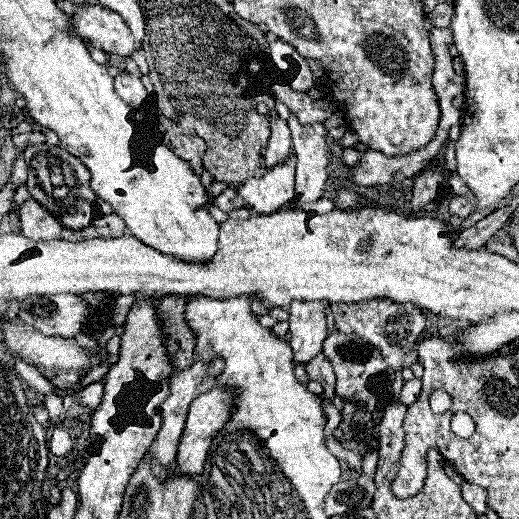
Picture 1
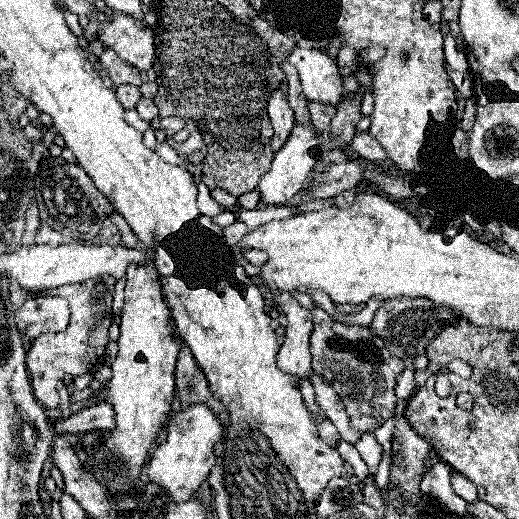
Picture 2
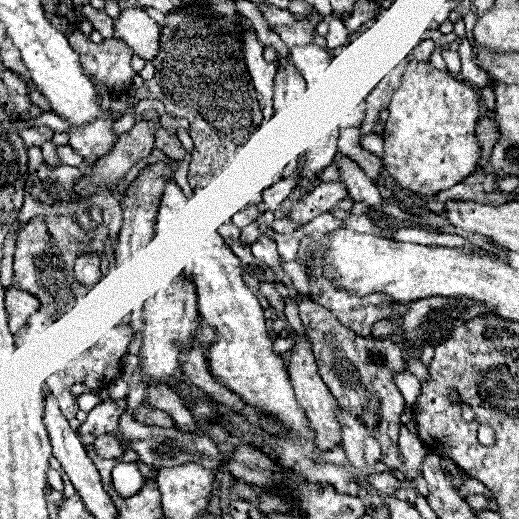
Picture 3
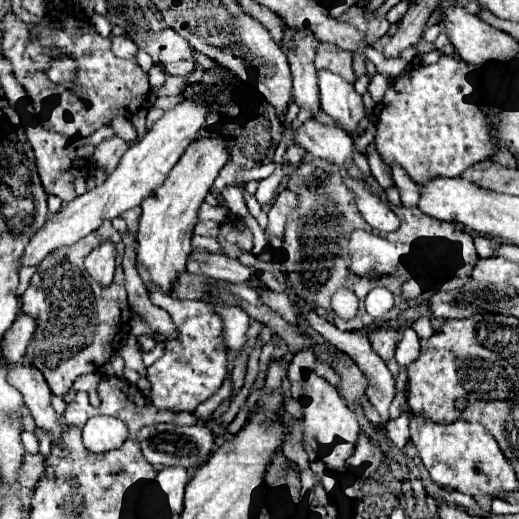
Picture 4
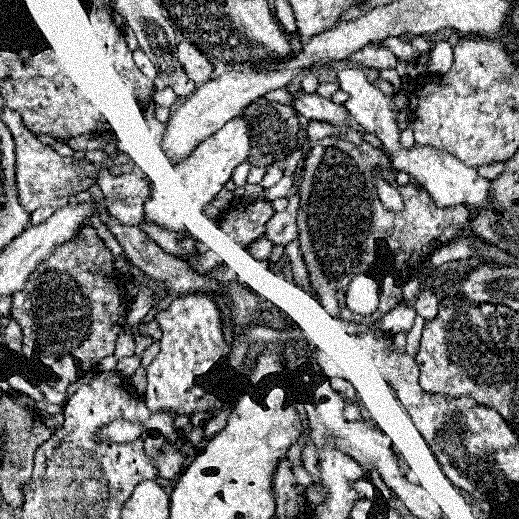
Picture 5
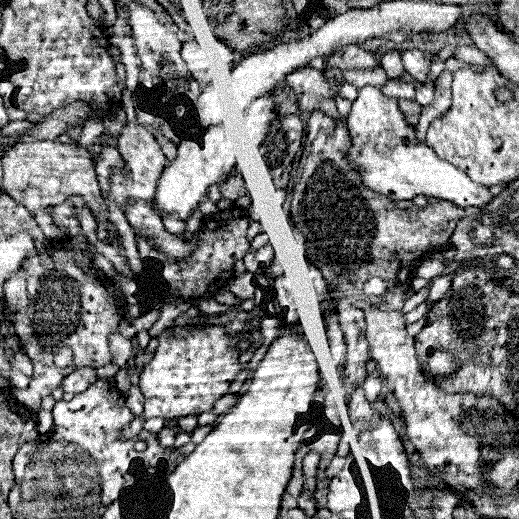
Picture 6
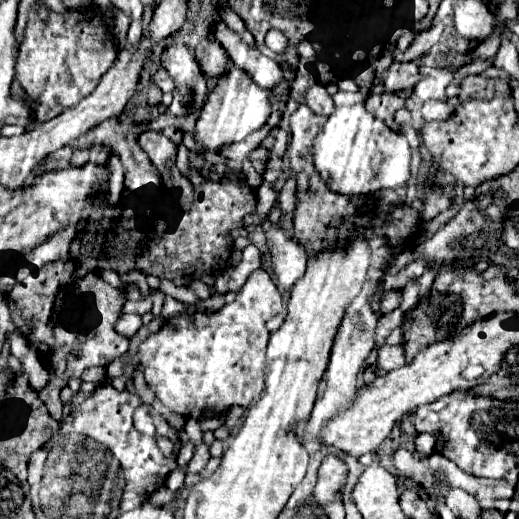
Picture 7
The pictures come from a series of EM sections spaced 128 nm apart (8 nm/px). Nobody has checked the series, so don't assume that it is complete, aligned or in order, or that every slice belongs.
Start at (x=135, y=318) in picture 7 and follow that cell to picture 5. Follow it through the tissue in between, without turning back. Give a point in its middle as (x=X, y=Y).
(x=126, y=345)

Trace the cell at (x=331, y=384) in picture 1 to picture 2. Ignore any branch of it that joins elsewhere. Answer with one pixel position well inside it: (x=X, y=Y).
(x=327, y=398)

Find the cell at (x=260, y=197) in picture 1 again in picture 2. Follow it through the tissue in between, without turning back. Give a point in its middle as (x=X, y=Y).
(x=291, y=166)

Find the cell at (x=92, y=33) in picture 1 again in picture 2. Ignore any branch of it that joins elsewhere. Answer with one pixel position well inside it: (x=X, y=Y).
(x=134, y=44)

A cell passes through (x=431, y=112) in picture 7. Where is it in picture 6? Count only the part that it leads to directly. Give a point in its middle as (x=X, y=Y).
(x=443, y=95)

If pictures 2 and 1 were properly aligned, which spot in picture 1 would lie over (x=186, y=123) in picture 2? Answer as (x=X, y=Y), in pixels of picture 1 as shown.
(x=187, y=119)

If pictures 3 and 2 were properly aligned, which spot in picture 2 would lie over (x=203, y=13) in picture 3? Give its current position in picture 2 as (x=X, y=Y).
(x=217, y=28)

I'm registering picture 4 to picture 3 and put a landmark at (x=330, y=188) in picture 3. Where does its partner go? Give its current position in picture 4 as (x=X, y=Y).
(x=318, y=176)

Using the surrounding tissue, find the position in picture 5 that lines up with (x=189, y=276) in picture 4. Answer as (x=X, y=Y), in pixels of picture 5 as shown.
(x=185, y=272)

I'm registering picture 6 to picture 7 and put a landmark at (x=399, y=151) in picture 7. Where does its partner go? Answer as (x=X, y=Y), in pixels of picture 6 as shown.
(x=417, y=155)

